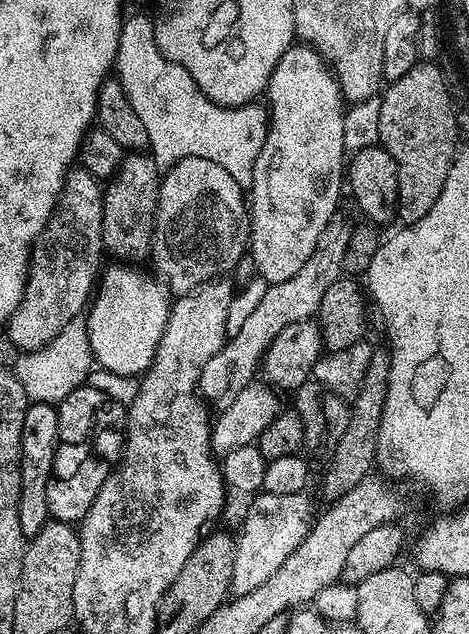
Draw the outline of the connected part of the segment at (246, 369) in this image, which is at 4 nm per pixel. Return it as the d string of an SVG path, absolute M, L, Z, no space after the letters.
M342 216L331 218L325 232L321 232L321 240L317 240L317 248L313 248L313 256L309 256L301 272L297 272L297 276L289 280L270 283L265 296L258 302L254 313L246 319L241 330L230 335L217 352L217 356L213 356L209 364L205 364L199 377L198 393L205 396L212 407L222 408L233 404L233 400L237 400L237 392L256 381L261 370L263 353L267 351L269 344L273 344L273 340L277 340L277 335L282 330L289 328L289 324L316 317L321 296L325 296L325 292L329 292L332 284L343 274L345 248L349 244L352 225L352 219Z

